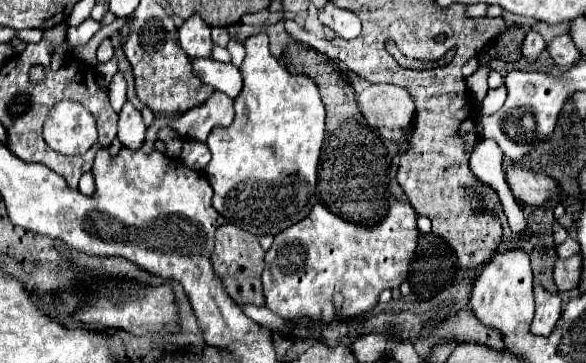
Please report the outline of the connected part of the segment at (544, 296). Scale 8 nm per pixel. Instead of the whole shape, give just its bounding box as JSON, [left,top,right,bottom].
[530,286,562,336]

